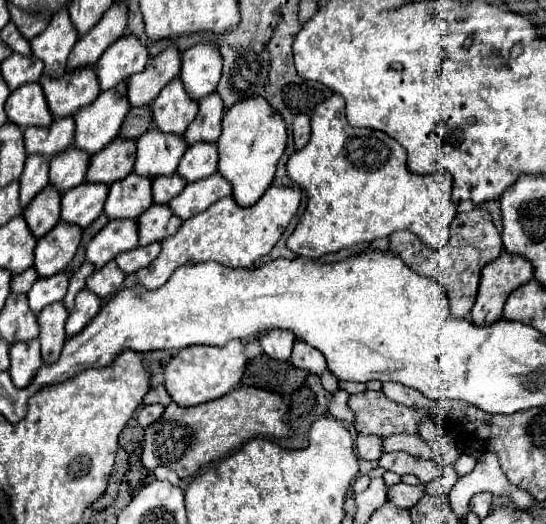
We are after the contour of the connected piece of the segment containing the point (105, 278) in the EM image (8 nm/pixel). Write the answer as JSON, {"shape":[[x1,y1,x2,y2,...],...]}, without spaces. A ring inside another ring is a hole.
{"shape":[[111,260,111,262,107,262,103,268,95,270,95,272,87,278,87,288,89,288,91,292,95,292,97,296,105,298,105,296,109,296,109,294,113,294,113,292,119,290,119,286,123,284,123,278,125,278,125,274,123,274,123,272,119,270,119,266]]}

